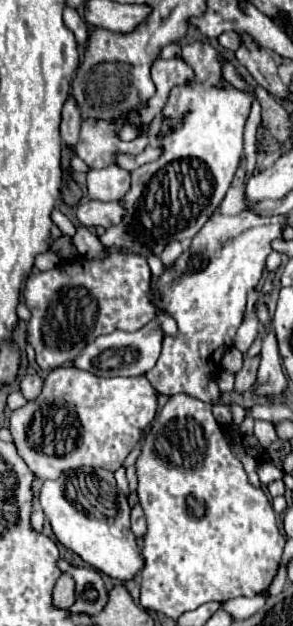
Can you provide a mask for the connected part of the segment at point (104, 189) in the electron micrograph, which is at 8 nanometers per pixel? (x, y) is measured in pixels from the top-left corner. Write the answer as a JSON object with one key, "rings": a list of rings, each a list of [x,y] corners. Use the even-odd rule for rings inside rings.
{"rings":[[[108,165],[104,169],[92,169],[86,177],[88,197],[94,201],[118,201],[130,189],[130,173]]]}

